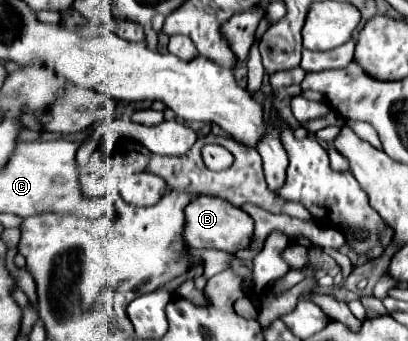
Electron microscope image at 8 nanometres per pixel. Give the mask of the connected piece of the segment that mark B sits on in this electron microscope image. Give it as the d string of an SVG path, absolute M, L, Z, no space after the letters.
M199 195L185 207L185 229L183 237L189 247L195 249L221 249L227 253L237 253L239 249L245 249L251 245L253 235L253 219L239 207L229 205L223 197L213 195Z

